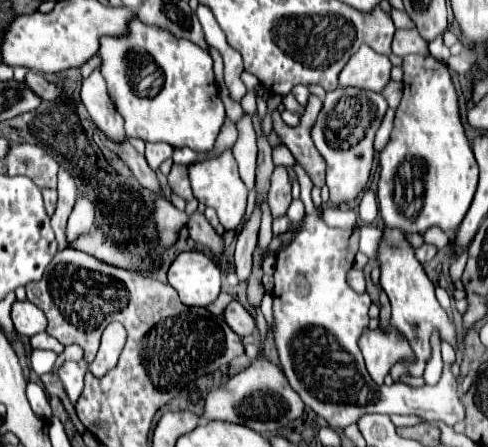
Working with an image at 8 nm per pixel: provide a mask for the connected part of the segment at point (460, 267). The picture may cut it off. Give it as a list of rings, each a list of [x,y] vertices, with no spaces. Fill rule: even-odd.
[[[463,252],[463,255],[459,259],[455,259],[450,266],[450,276],[452,283],[454,284],[459,280],[463,274],[467,262],[467,252]]]

